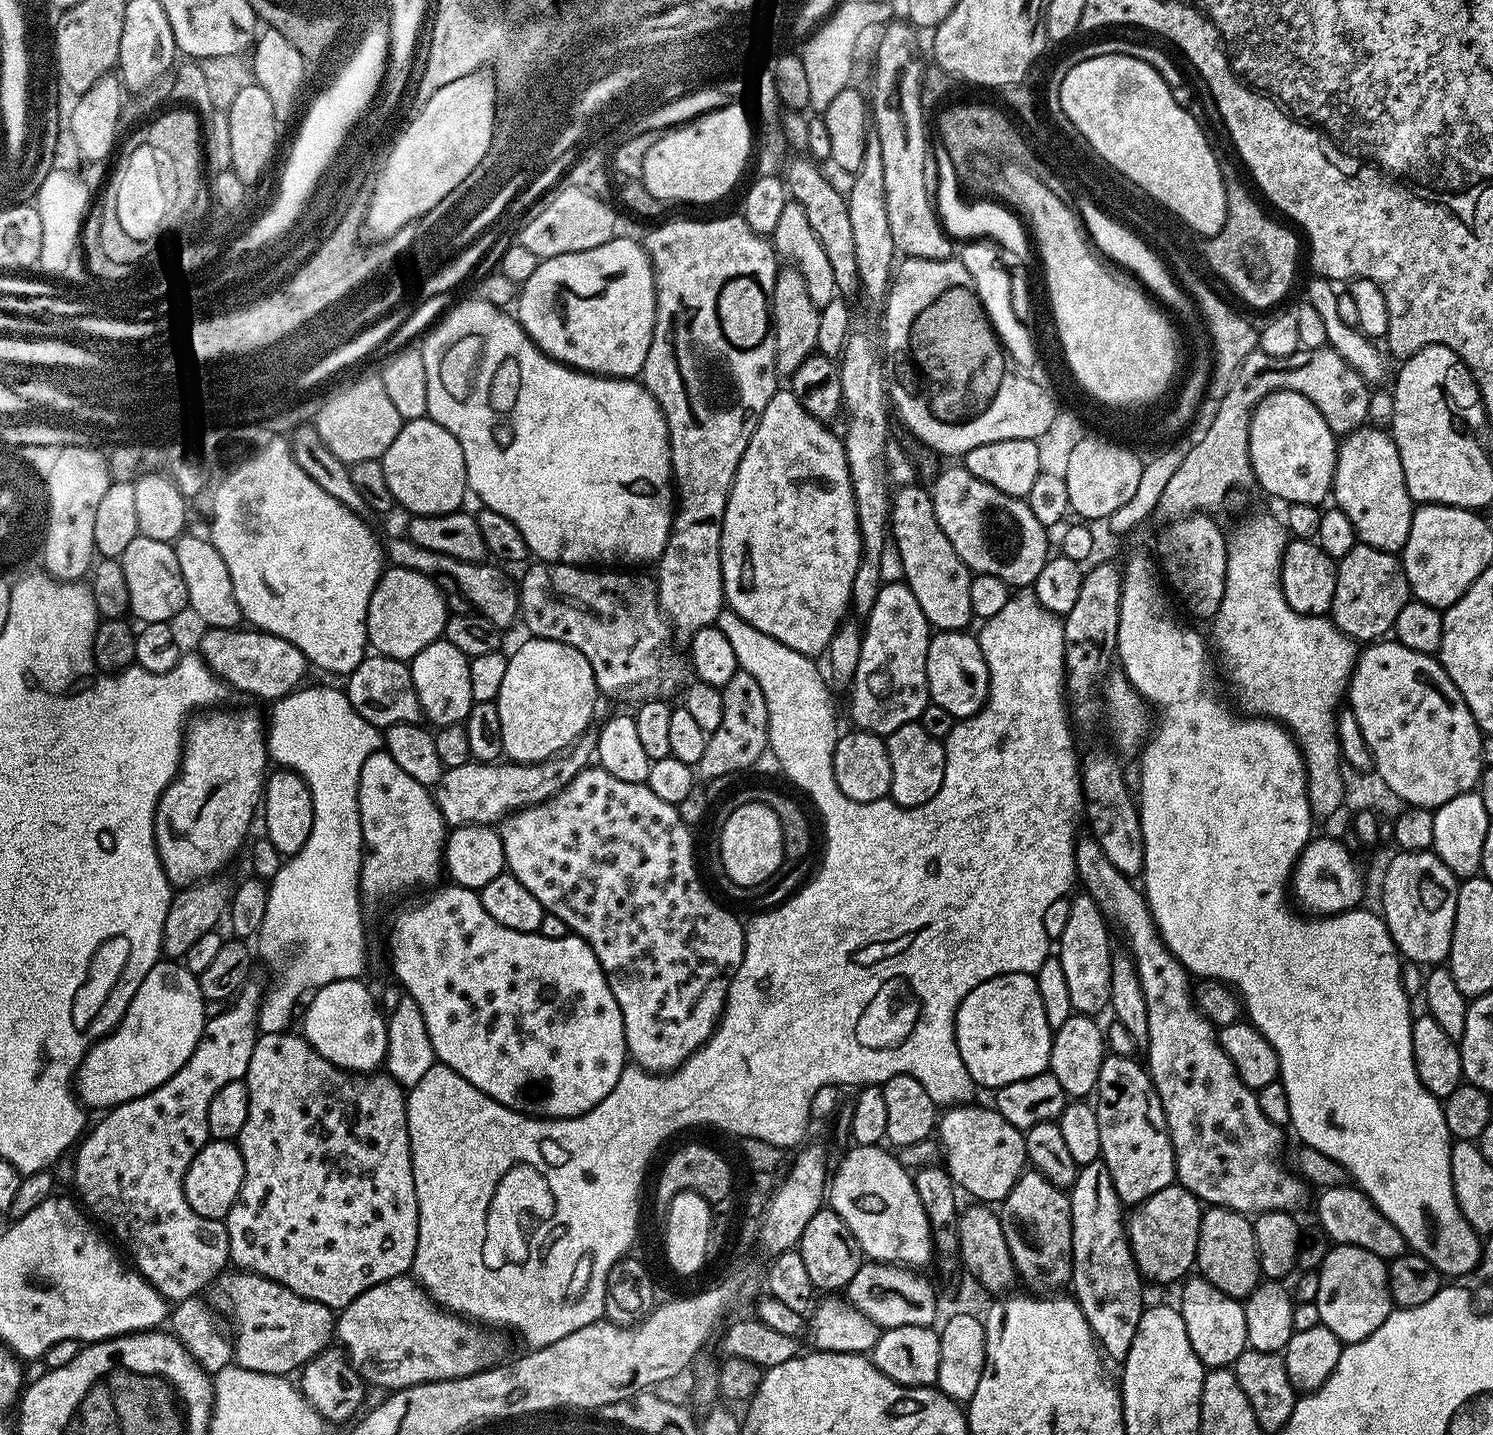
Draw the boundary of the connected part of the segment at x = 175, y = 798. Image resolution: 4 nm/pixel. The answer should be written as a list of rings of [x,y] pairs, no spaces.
[[[224,710],[205,711],[203,714],[197,715],[189,723],[184,737],[184,755],[180,757],[180,771],[177,772],[176,777],[170,782],[170,786],[162,794],[162,798],[156,807],[156,849],[158,850],[158,858],[162,862],[162,870],[166,874],[166,878],[177,889],[187,888],[189,884],[199,884],[201,880],[206,880],[223,873],[220,871],[235,858],[236,851],[243,846],[244,839],[248,836],[248,827],[251,826],[252,819],[255,816],[257,819],[258,809],[262,804],[266,773],[270,768],[265,721],[263,719],[260,721],[260,716],[256,712],[220,711]]]

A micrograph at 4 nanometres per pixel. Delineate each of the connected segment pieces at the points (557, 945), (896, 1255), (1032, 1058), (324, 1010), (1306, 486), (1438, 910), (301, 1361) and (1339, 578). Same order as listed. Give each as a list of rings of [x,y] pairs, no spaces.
[[[448,882],[429,891],[425,896],[428,897],[421,904],[402,909],[392,924],[392,972],[400,979],[403,991],[412,996],[414,1002],[418,1002],[422,1018],[426,1018],[426,1030],[430,1034],[437,1061],[462,1074],[462,1078],[482,1090],[482,1094],[516,1112],[535,1114],[540,1118],[563,1118],[581,1116],[598,1106],[598,1102],[602,1102],[602,1098],[606,1098],[606,1094],[614,1090],[618,1078],[624,1073],[626,1049],[622,1010],[618,1010],[618,1002],[614,1002],[614,994],[606,982],[606,974],[598,958],[594,958],[594,950],[590,950],[588,943],[575,934],[548,938],[541,936],[539,932],[519,932],[502,926],[502,922],[494,922],[494,918],[486,914],[486,906],[482,906],[480,893],[474,888],[463,888],[460,884]]]
[[[875,1144],[852,1146],[831,1173],[830,1187],[826,1192],[830,1207],[842,1218],[842,1222],[846,1222],[846,1226],[850,1226],[850,1234],[858,1238],[858,1246],[869,1261],[899,1264],[913,1270],[924,1270],[927,1264],[933,1263],[934,1245],[930,1222],[926,1218],[926,1210],[922,1210],[922,1202],[918,1198],[918,1190],[914,1190],[912,1178],[913,1173],[898,1163],[887,1147]]]
[[[1026,972],[1002,974],[982,982],[978,986],[974,986],[974,990],[970,990],[966,994],[966,998],[960,1003],[959,1010],[956,1011],[956,1045],[962,1054],[962,1062],[966,1062],[966,1070],[970,1070],[970,1078],[981,1089],[989,1088],[989,1090],[995,1090],[1006,1086],[1010,1082],[1022,1082],[1022,1078],[1034,1078],[1034,1074],[1042,1074],[1049,1071],[1048,1059],[1052,1049],[1053,1031],[1054,1029],[1046,1022],[1046,1010],[1042,1010],[1042,994],[1038,994],[1038,982],[1035,975]]]
[[[363,979],[330,982],[311,993],[302,1035],[326,1062],[346,1072],[372,1074],[384,1063],[388,1022]]]
[[[1290,390],[1272,392],[1266,398],[1262,398],[1262,402],[1258,402],[1250,422],[1248,449],[1257,485],[1261,489],[1265,488],[1270,495],[1284,500],[1285,505],[1315,504],[1320,506],[1325,503],[1324,499],[1329,499],[1332,479],[1336,473],[1338,437],[1330,430],[1326,418],[1322,418],[1318,406],[1314,406],[1314,402],[1310,402],[1310,398]]]
[[[1431,850],[1399,851],[1390,862],[1386,870],[1382,915],[1405,961],[1421,966],[1440,966],[1447,961],[1454,934],[1457,887],[1458,877]]]
[[[243,1270],[225,1271],[219,1277],[219,1284],[221,1294],[232,1307],[232,1324],[236,1327],[234,1360],[239,1367],[288,1376],[333,1343],[334,1312],[325,1304],[303,1300],[286,1286]]]
[[[1357,542],[1350,554],[1338,561],[1330,619],[1353,640],[1376,642],[1395,629],[1398,610],[1402,610],[1409,599],[1408,579],[1401,557]]]

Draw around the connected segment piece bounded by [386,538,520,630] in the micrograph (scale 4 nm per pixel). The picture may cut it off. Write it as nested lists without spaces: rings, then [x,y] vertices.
[[[407,538],[392,540],[389,544],[387,541],[386,560],[389,565],[414,570],[430,578],[430,582],[434,582],[447,597],[446,603],[453,613],[472,612],[475,616],[485,616],[502,630],[508,630],[512,623],[517,623],[520,614],[520,593],[517,585],[508,581],[508,576],[504,573],[507,571],[495,563],[462,562],[458,558],[450,558],[434,550],[422,550]]]

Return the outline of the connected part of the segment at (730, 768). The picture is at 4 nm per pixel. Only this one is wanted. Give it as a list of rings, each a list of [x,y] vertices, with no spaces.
[[[737,670],[721,692],[721,725],[709,733],[706,751],[696,765],[697,773],[706,778],[720,778],[744,770],[754,765],[769,749],[769,714],[758,682],[745,671]]]

